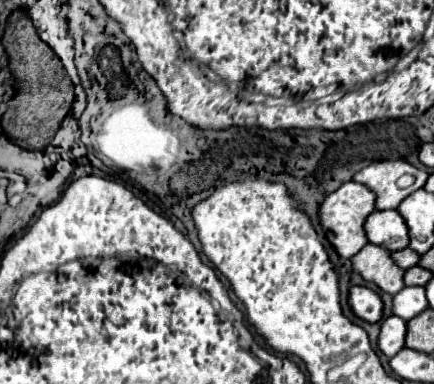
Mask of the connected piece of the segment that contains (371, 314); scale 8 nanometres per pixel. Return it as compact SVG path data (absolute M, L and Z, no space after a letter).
M350 287L350 299L348 299L354 315L358 315L364 321L376 323L382 319L384 303L376 291L368 287Z

